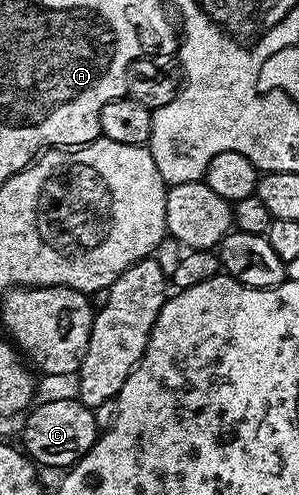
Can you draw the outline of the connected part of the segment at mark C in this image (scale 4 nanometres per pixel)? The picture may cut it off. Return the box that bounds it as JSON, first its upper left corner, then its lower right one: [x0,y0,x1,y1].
[21,397,100,469]

